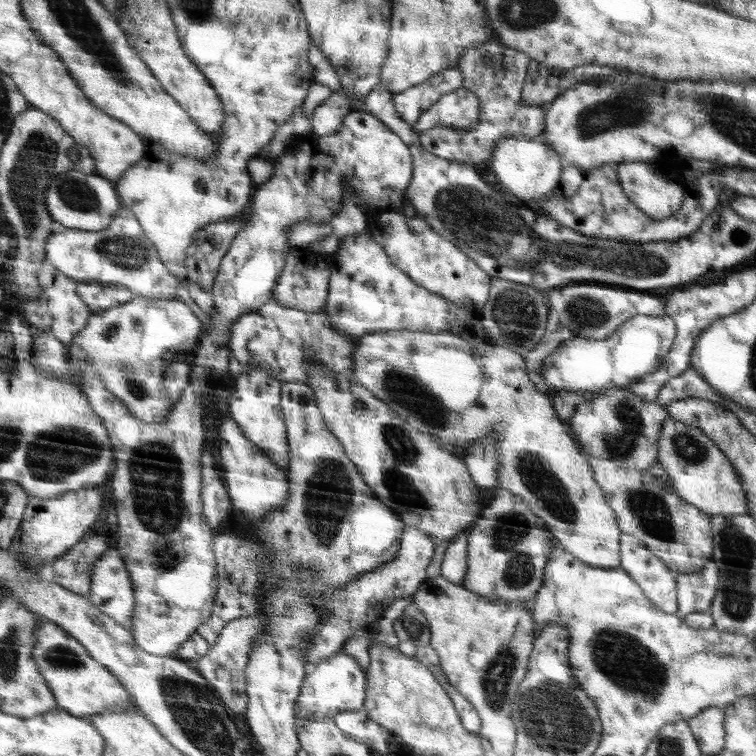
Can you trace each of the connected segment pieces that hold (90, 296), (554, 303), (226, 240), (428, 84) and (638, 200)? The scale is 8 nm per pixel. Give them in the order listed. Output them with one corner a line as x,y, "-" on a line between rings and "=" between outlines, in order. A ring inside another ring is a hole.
77,281
76,292
80,300
86,304
90,315
99,314
120,306
134,297
131,290
122,284
106,282
86,283
=
576,284
576,286
558,286
547,290
550,306
558,314
559,324
570,327
574,336
586,339
604,340
614,333
618,326
624,325
630,318
638,315
665,316
665,302
662,296
642,294
638,290
598,286
598,284
=
249,214
235,219
235,222
206,224
194,234
194,242
185,257
184,268
188,271
185,281
194,282
202,290
212,293
222,258
242,232
247,216
=
458,66
441,70
421,85
395,94
394,107
406,123
413,125
440,97
462,87
462,80
464,75
=
663,160
616,163
619,184
621,184
623,192
631,202
637,204
639,210
654,220
663,220
676,214
681,209
686,194
685,188
664,172
663,164

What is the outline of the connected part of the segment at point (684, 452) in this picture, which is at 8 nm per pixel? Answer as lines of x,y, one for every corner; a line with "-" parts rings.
670,418
670,426
666,426
666,438
662,438
660,465
668,473
672,489
680,498
706,511
706,514
748,515
749,499
746,498
740,475
730,461
700,427

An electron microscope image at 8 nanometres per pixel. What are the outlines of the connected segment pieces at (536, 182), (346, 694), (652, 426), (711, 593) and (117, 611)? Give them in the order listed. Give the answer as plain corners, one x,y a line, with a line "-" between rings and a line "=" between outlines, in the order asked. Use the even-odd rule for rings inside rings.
518,136
518,138
506,138
496,144
492,160
489,165
502,185
524,203
538,201
545,195
552,193
561,183
561,174
564,172
564,164
556,150
552,150
546,144
543,136
=
344,650
338,651
330,658
320,659
319,664
313,667
305,677
301,694
297,699
298,728
303,720
333,719
335,714
342,711
362,709
367,700
367,682
369,681
367,672
367,668
363,670
355,656
347,654
=
614,386
596,393
590,402
582,402
568,426
576,442
588,455
602,461
614,462
622,468
649,470
658,461
658,440
669,411
655,400
638,398
625,387
=
712,561
700,572
676,574
677,579
677,612
684,619
686,614
704,612
710,609
717,596
720,569
=
116,548
106,550
100,558
98,574
90,582
88,598
98,610
110,615
120,626
132,632
132,618
136,599
134,584
128,566

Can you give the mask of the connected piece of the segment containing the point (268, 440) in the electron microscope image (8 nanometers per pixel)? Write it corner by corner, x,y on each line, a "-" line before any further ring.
256,370
243,372
235,378
230,395
230,416
236,420
246,438
266,450
267,456
282,470
289,466
288,437
282,411
280,410
281,383
270,374

